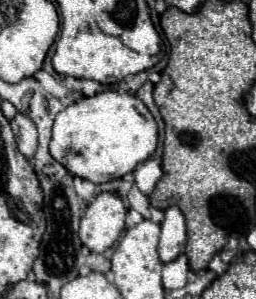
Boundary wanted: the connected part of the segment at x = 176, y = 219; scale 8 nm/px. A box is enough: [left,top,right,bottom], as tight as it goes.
[158,205,186,263]

